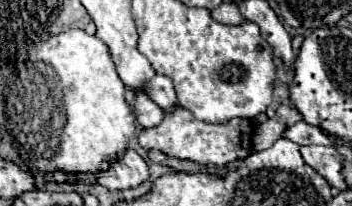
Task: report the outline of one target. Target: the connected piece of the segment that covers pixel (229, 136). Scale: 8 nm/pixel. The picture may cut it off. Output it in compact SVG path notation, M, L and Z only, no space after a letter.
M173 107L171 111L165 111L161 125L139 131L139 145L145 149L157 149L167 157L187 159L199 165L223 167L231 161L245 159L253 151L251 135L253 135L251 119L231 119L229 123L223 123L223 125L211 125L211 123L197 121L193 113L183 107Z

